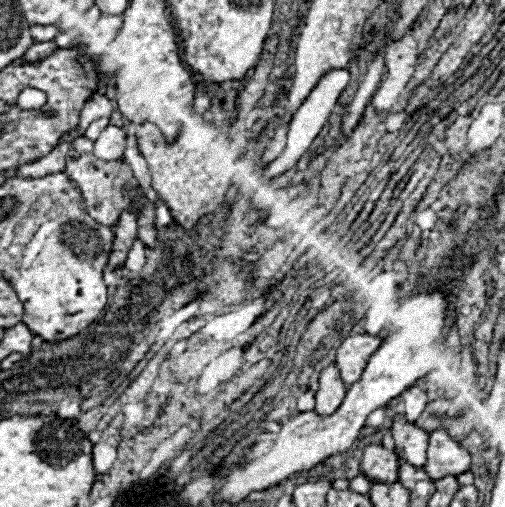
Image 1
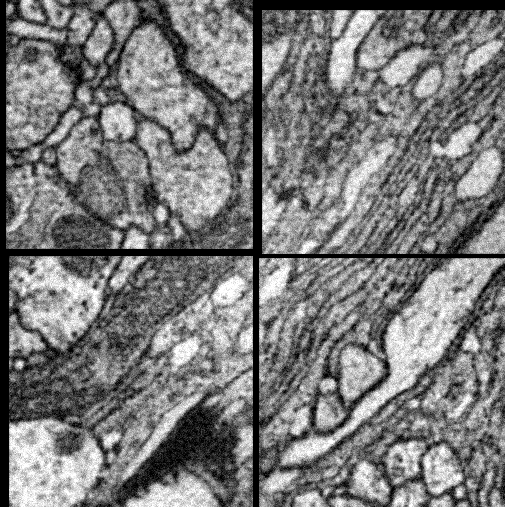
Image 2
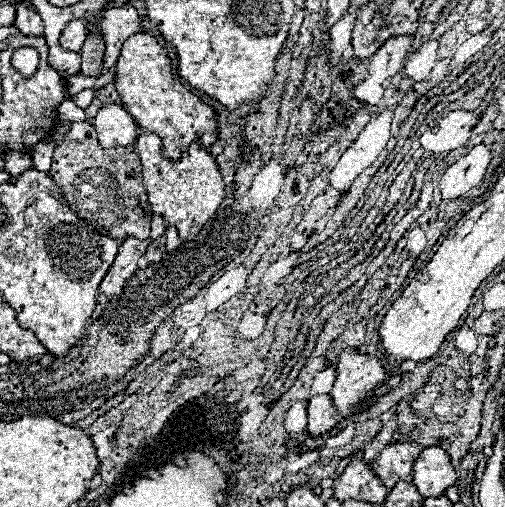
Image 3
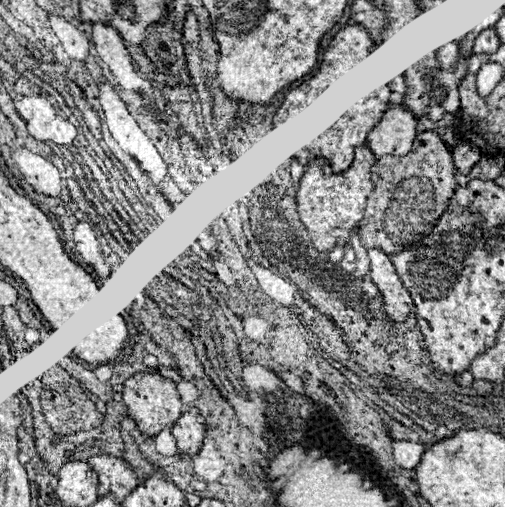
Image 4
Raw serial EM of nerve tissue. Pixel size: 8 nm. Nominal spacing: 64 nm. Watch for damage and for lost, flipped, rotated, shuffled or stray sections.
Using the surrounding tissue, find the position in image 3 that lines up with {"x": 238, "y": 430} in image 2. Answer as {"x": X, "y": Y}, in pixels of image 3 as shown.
{"x": 230, "y": 428}

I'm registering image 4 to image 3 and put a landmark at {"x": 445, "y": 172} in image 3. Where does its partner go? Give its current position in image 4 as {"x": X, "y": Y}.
{"x": 53, "y": 164}

